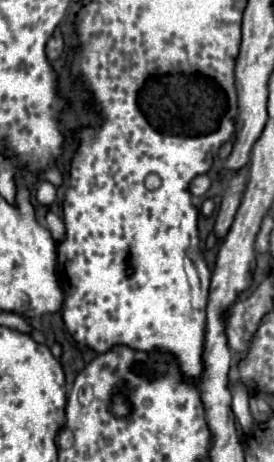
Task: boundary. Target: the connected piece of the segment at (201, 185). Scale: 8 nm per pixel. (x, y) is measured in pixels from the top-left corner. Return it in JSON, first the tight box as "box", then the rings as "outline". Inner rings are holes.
{"box":[190,175,210,195],"outline":[[[198,175],[192,183],[190,183],[190,193],[192,195],[204,195],[206,191],[208,191],[208,187],[210,187],[210,177],[208,175]]]}

